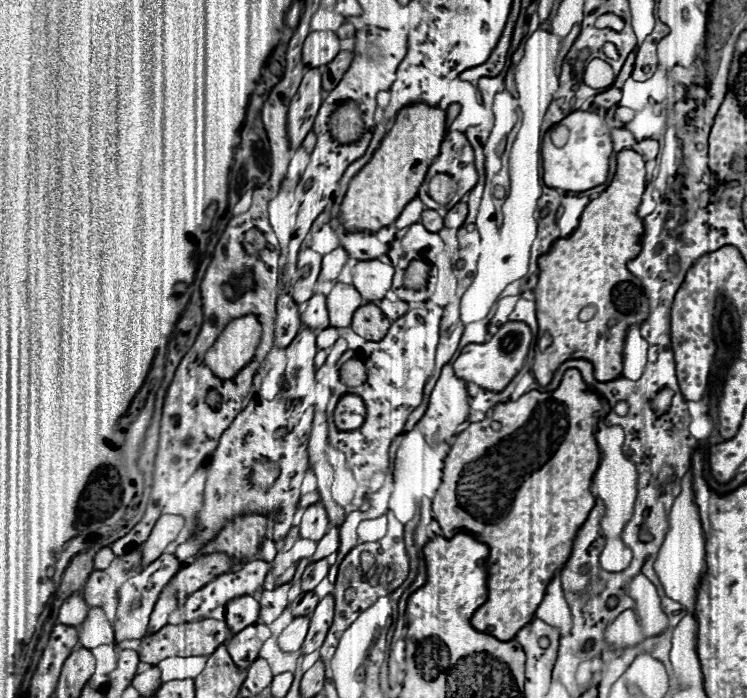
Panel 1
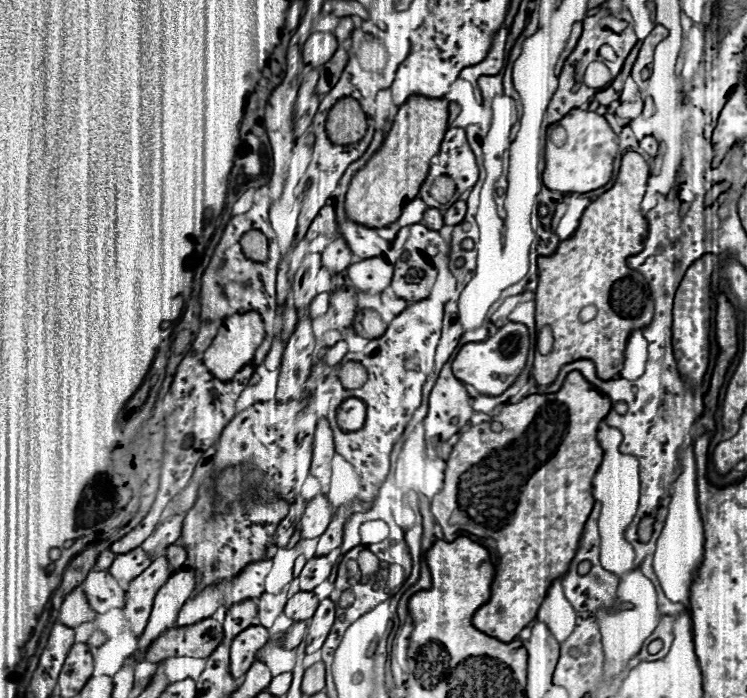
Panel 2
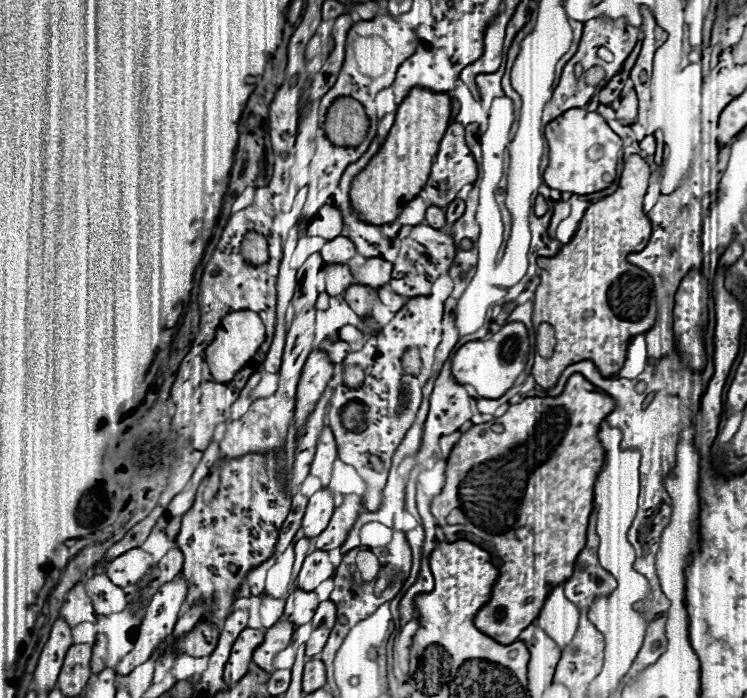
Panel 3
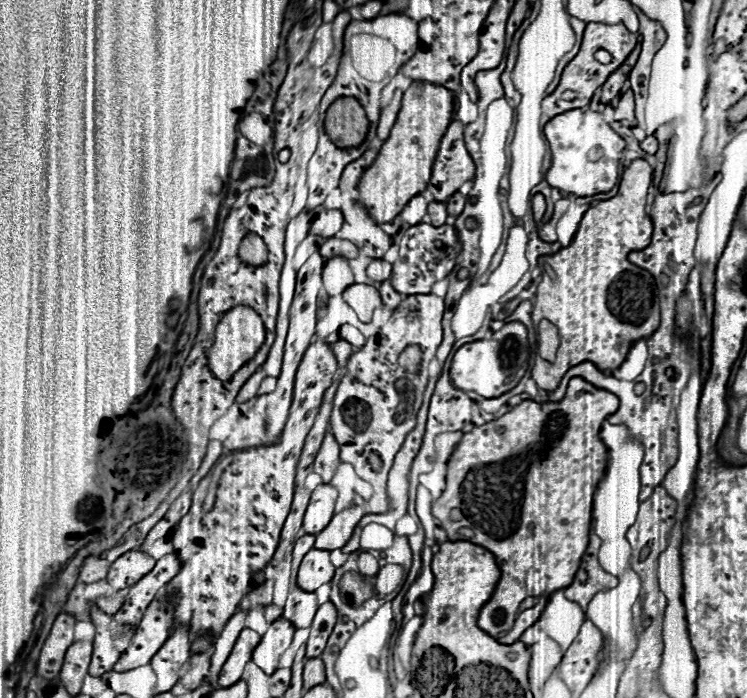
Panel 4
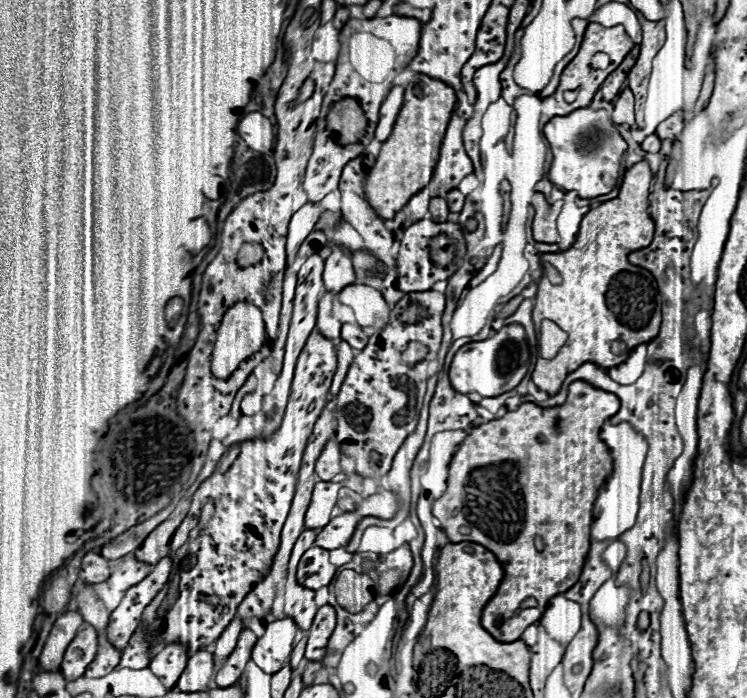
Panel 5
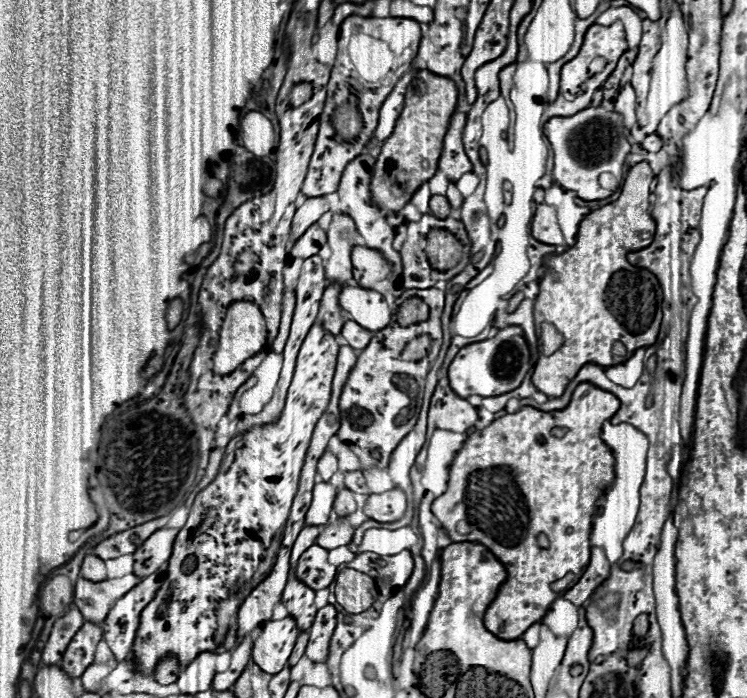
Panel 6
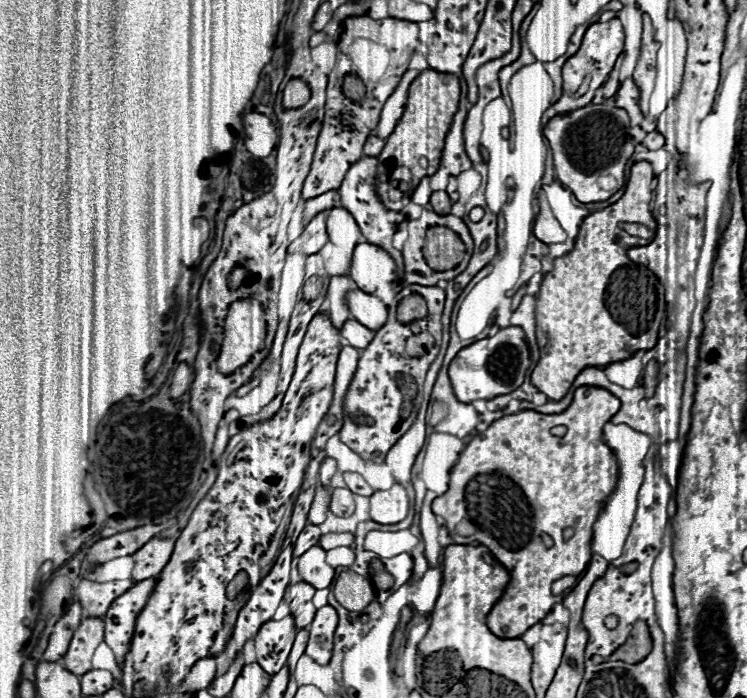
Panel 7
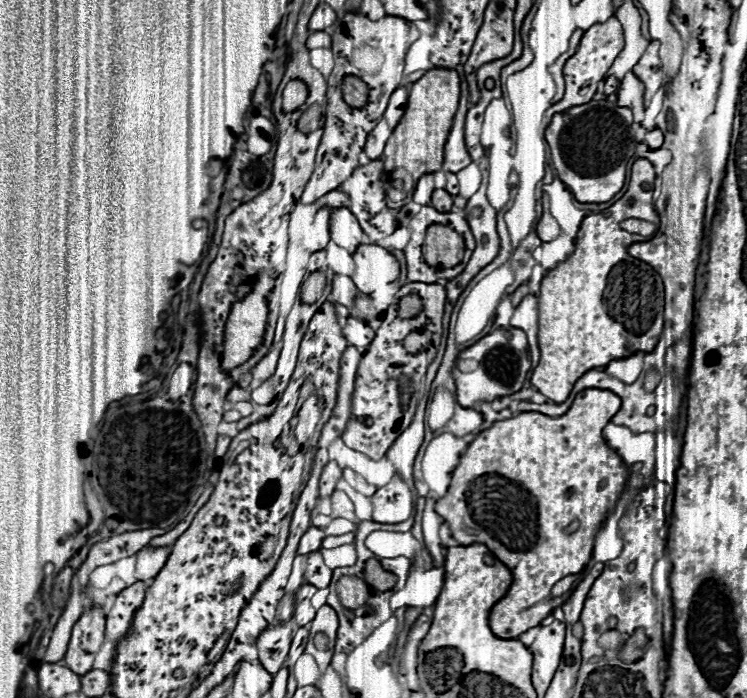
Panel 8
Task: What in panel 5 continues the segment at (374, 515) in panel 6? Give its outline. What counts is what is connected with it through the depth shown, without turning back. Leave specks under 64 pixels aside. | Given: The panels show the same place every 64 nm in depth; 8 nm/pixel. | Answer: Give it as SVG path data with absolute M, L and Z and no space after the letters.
M380 488L374 496L366 498L360 506L360 510L364 512L364 516L378 516L378 518L392 518L400 508L398 498L392 492L386 492L384 488Z

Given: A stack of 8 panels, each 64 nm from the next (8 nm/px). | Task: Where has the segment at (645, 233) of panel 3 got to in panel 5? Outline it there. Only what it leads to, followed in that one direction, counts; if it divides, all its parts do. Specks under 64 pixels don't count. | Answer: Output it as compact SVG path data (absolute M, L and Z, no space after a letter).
M646 162L630 166L622 178L618 198L602 202L582 218L576 242L564 252L542 256L542 262L548 262L558 270L562 282L550 284L546 276L540 280L532 318L534 324L540 324L542 318L556 322L568 334L568 340L554 360L536 362L532 382L540 390L556 394L568 372L584 362L592 362L600 368L622 364L626 358L612 354L610 350L616 340L632 350L638 344L650 342L658 334L660 306L656 306L658 288L654 276L628 262L628 252L646 248L652 242L654 222L646 212L650 182L652 172Z

